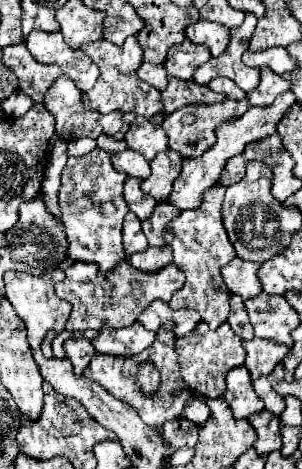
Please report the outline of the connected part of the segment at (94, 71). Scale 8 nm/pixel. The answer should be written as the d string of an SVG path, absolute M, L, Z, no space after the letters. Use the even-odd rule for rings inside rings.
M34 30L34 32L28 36L28 40L26 40L26 48L30 50L32 58L36 58L38 62L60 66L60 68L62 68L62 74L66 74L68 78L72 78L72 82L76 82L76 86L78 86L80 92L88 92L88 90L94 86L96 78L98 78L98 66L96 66L82 50L70 48L70 46L64 42L64 38L62 38L60 32L48 34L48 32Z

